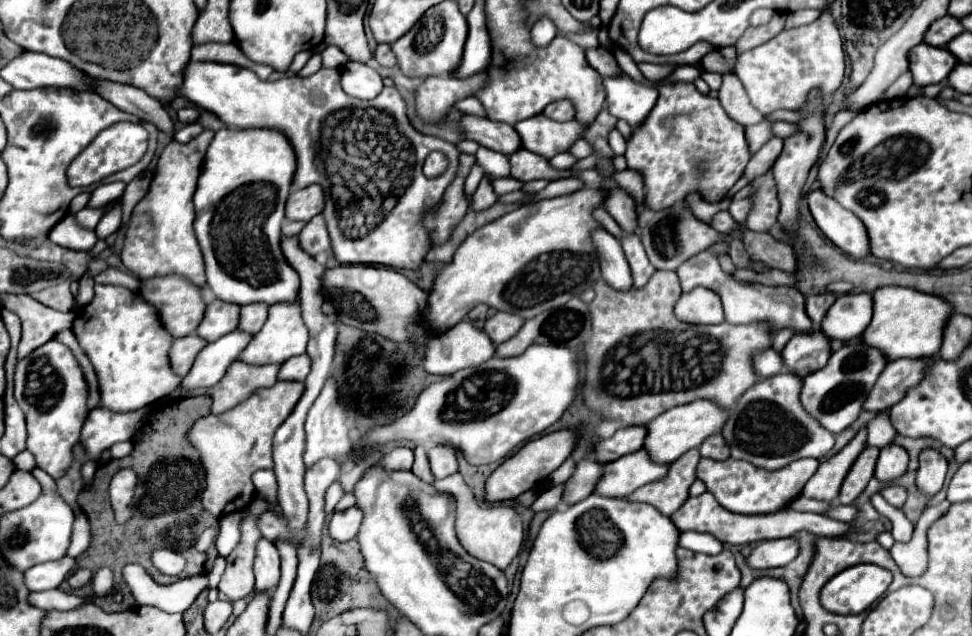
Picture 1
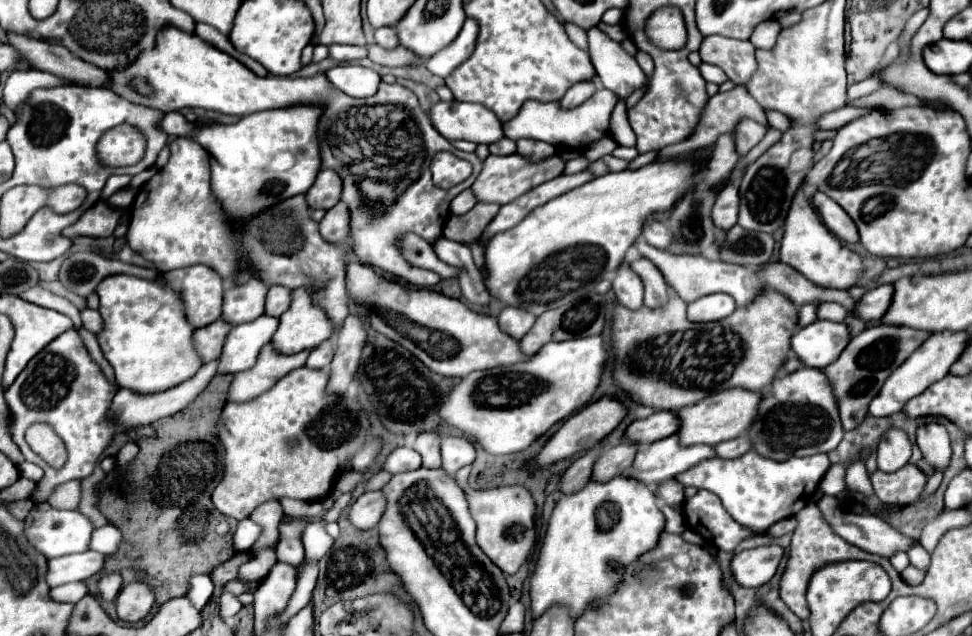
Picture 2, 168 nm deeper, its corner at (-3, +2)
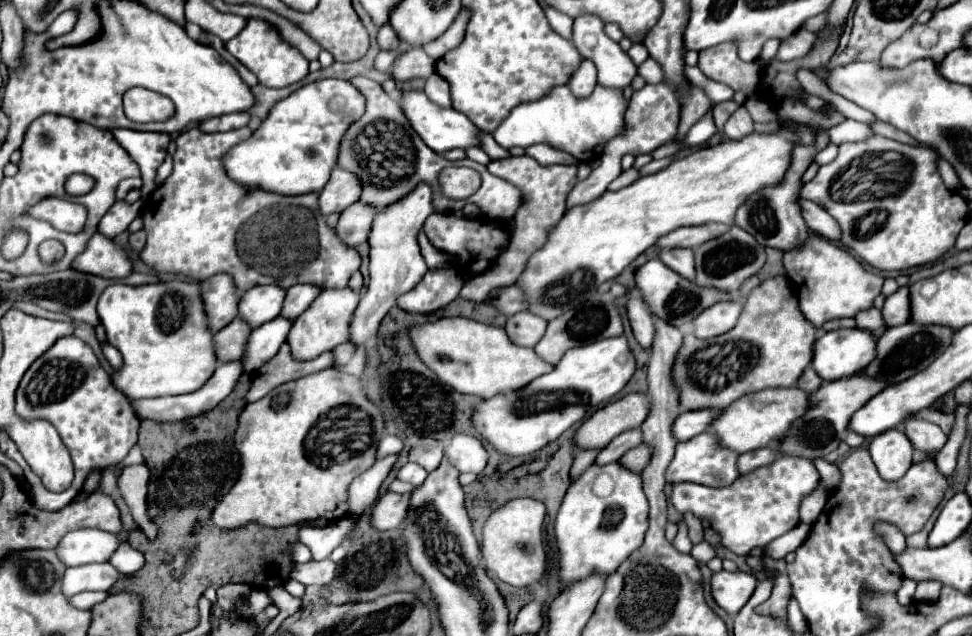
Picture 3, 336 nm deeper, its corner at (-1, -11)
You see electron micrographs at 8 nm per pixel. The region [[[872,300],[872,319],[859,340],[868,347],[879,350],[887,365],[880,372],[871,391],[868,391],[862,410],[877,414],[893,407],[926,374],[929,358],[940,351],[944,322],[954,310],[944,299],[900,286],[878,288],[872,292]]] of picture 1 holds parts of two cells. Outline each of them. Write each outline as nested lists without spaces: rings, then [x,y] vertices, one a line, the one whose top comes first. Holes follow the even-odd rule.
[[[888,286],[872,292],[873,314],[861,343],[880,351],[887,362],[933,358],[940,351],[941,329],[954,310],[944,299],[907,287]]]
[[[929,358],[896,359],[896,361],[887,362],[871,391],[868,391],[862,410],[874,412],[874,414],[889,410],[926,374],[928,361]]]

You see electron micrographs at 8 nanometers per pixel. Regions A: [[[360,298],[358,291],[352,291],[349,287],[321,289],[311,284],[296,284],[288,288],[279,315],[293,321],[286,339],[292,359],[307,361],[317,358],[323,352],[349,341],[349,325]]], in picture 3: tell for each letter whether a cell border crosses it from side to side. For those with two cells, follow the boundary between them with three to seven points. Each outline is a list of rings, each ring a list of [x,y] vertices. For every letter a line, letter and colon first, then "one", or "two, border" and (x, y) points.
A: two, border (321, 289), (307, 308), (292, 320)

